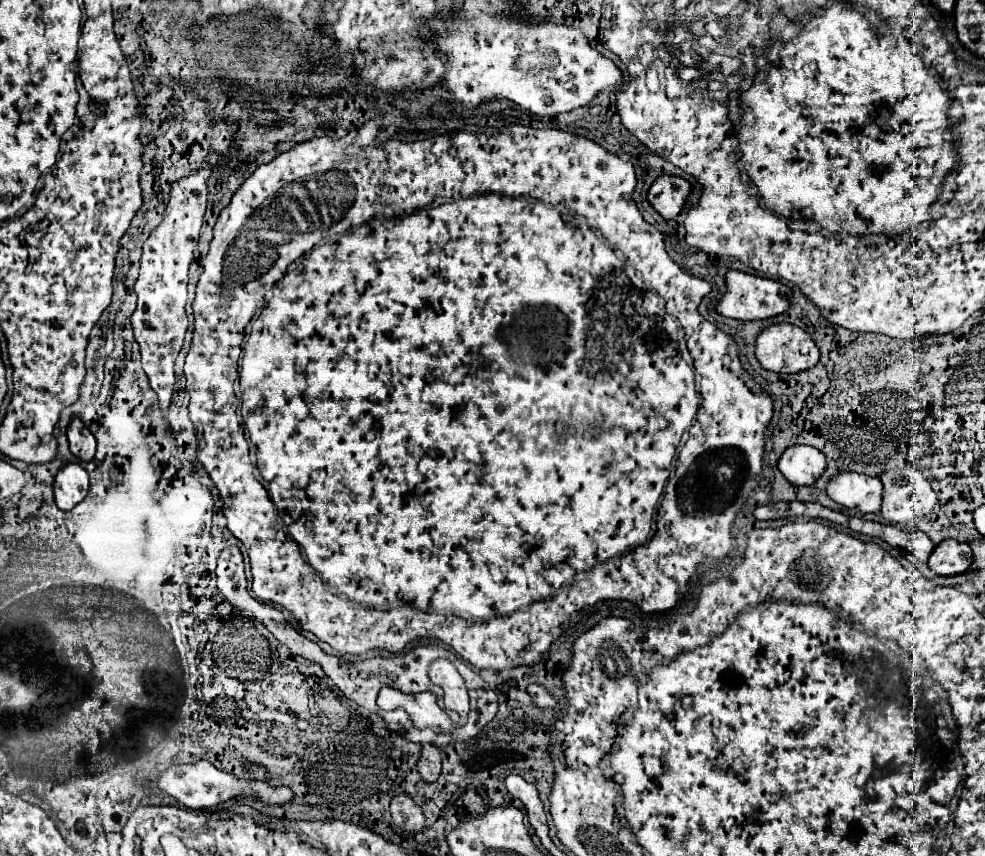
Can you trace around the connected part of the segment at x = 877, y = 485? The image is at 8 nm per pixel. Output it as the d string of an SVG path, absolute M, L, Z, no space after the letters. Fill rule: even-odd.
M842 472L830 480L826 490L834 502L862 514L874 514L882 508L882 482L876 476Z

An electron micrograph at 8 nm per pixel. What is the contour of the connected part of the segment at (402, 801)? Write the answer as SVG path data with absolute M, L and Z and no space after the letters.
M398 794L394 796L394 802L390 804L390 812L392 812L392 820L394 824L406 832L406 834L416 834L424 830L424 822L426 816L422 812L422 808L408 796L408 794Z

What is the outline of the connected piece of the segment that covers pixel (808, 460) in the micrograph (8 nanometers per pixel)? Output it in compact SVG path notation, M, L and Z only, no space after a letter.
M790 446L782 454L778 468L794 486L810 486L826 470L826 456L814 446Z

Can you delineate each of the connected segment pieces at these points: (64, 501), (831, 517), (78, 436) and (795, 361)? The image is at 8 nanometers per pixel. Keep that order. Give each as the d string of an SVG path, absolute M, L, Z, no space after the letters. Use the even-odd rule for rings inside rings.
M66 464L54 480L56 506L60 510L72 510L88 494L88 474L80 464Z
M814 504L814 518L822 518L832 524L840 524L840 526L848 527L854 532L866 534L870 538L884 540L892 548L902 548L906 554L914 556L918 562L926 562L934 550L932 540L918 528L902 528L902 526L898 528L898 526L868 522L862 518L849 518L843 513L834 512L834 510L824 508L820 504Z
M72 418L68 426L68 440L70 440L70 450L78 460L90 462L94 458L96 440L92 432L80 422L80 418Z
M782 322L758 334L756 358L766 370L796 374L816 366L820 350L806 330Z

